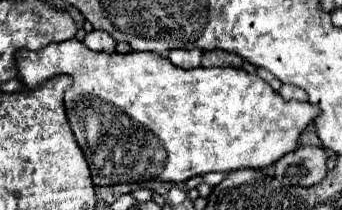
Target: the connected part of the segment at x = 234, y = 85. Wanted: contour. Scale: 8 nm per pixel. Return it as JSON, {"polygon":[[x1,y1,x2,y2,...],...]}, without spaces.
{"polygon":[[68,39,50,43,40,51,16,51,18,77,26,89,34,89,52,75,66,73,74,79,64,95,64,107,74,137,88,161,94,185,146,183,152,179,184,183,190,177,212,171,260,169,276,163,298,147,300,133,316,119,318,107,300,101,284,101,264,79,248,75,234,67,196,67,192,71,178,69,168,57,144,51,130,53,98,53,84,47,82,41]]}

